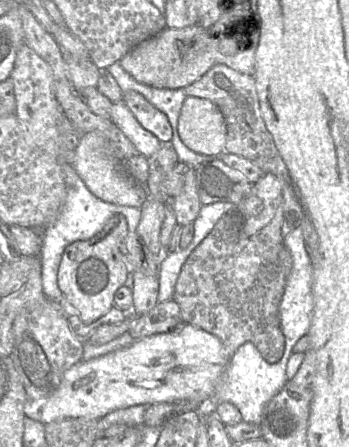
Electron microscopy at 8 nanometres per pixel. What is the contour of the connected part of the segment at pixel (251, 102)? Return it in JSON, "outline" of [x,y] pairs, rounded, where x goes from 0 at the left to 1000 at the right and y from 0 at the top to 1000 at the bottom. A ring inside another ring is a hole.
{"outline":[[[619,143],[582,170],[533,192],[530,208],[544,217],[564,217],[605,226],[639,255],[648,275],[645,340],[682,347],[716,358],[739,371],[756,389],[788,391],[808,412],[814,492],[805,510],[808,535],[845,510],[860,506],[877,485],[851,421],[808,358],[774,298],[751,266],[736,201],[725,170],[688,163],[642,143]]]}

